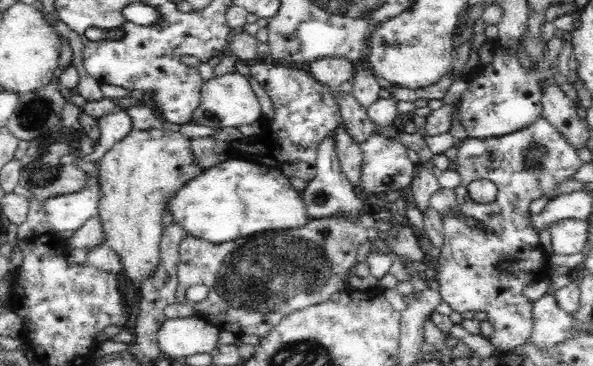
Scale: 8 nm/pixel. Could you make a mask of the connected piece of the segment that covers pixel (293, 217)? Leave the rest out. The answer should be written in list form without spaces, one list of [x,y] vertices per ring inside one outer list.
[[[228,158],[197,174],[167,200],[166,208],[173,215],[172,223],[181,225],[185,234],[189,233],[213,244],[237,240],[261,231],[301,228],[310,219],[302,195],[291,186],[289,177],[281,169],[238,158]]]

